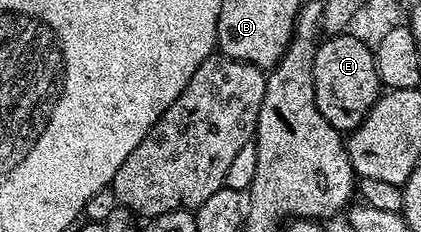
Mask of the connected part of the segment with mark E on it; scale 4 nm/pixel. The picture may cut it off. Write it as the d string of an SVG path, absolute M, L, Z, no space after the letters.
M352 33L324 38L313 61L313 89L317 109L340 133L357 130L369 109L379 100L381 84L375 53Z

